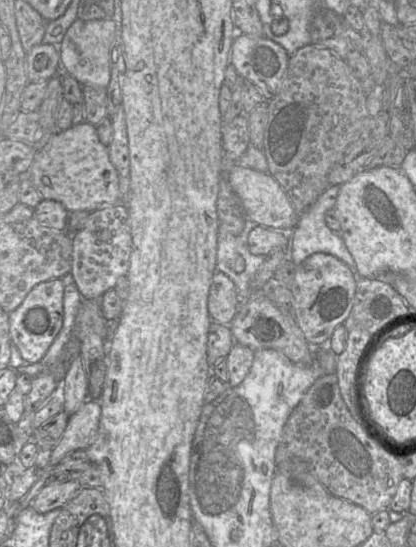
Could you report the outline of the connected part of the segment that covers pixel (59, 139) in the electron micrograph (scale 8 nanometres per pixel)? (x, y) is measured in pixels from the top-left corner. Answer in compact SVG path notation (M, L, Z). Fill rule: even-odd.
M87 121L58 131L43 149L37 151L29 169L29 176L45 200L60 202L69 213L75 211L91 212L120 202L118 172L110 161L109 149L100 141L96 126Z

